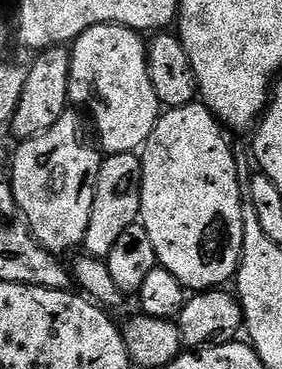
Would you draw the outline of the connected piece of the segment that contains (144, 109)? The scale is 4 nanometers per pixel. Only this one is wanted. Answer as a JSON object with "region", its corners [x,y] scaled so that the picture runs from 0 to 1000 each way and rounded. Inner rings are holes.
{"region":[[[348,68],[316,73],[316,84],[284,95],[245,141],[255,222],[270,233],[326,230],[340,257],[379,282],[337,295],[348,401],[379,420],[504,407],[571,314],[564,271],[525,214],[511,103],[475,79],[426,68]]]}

